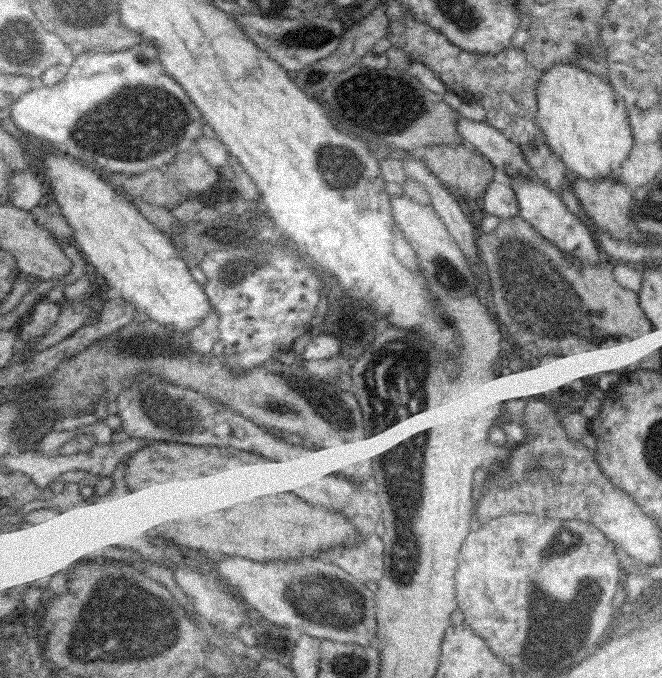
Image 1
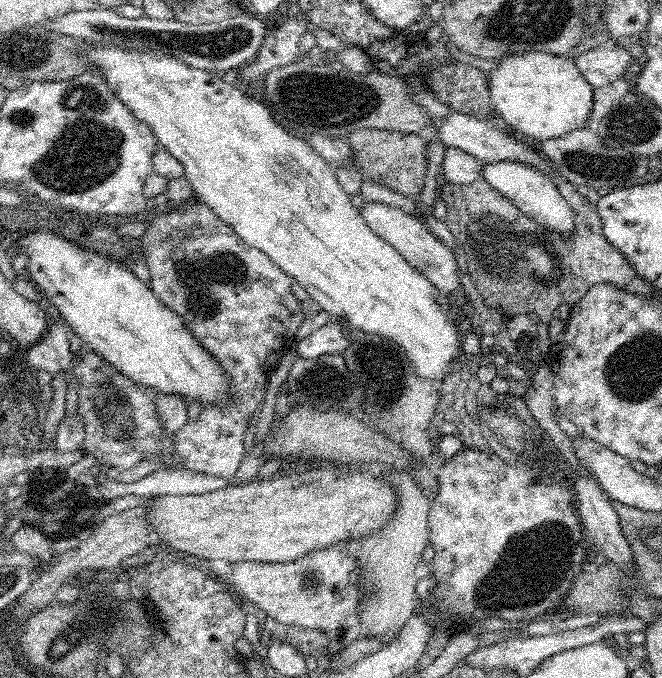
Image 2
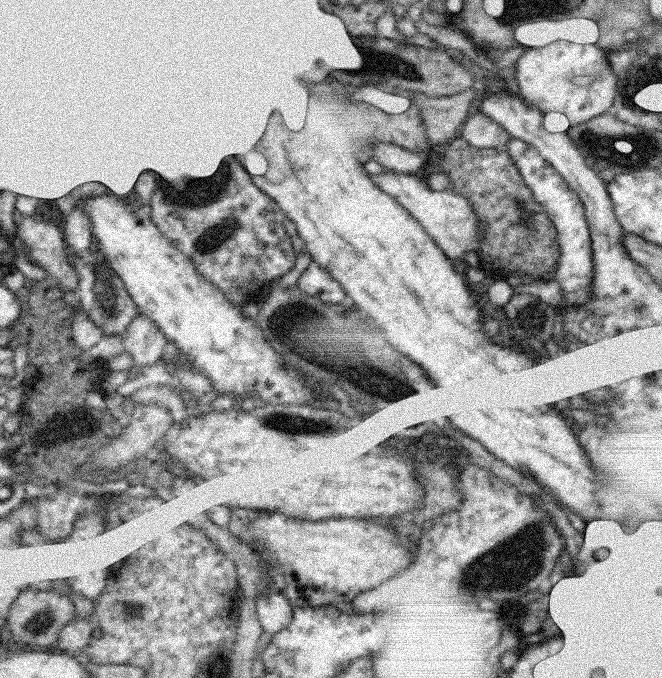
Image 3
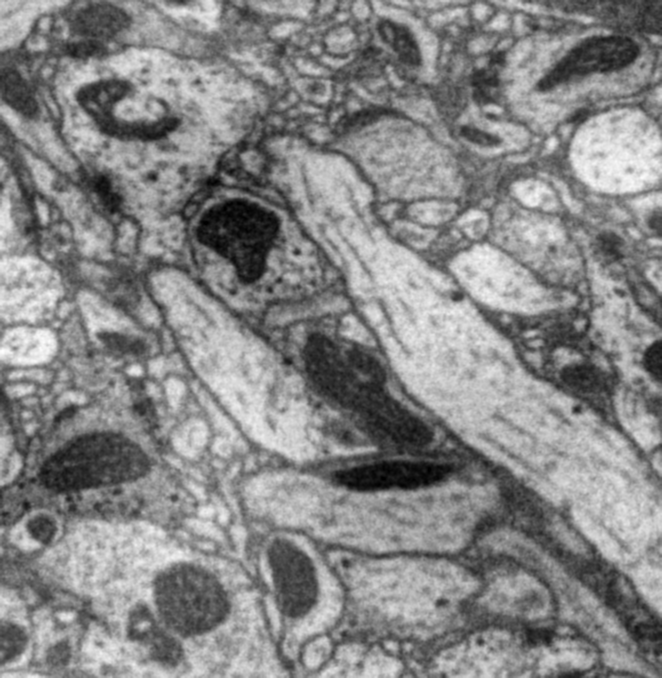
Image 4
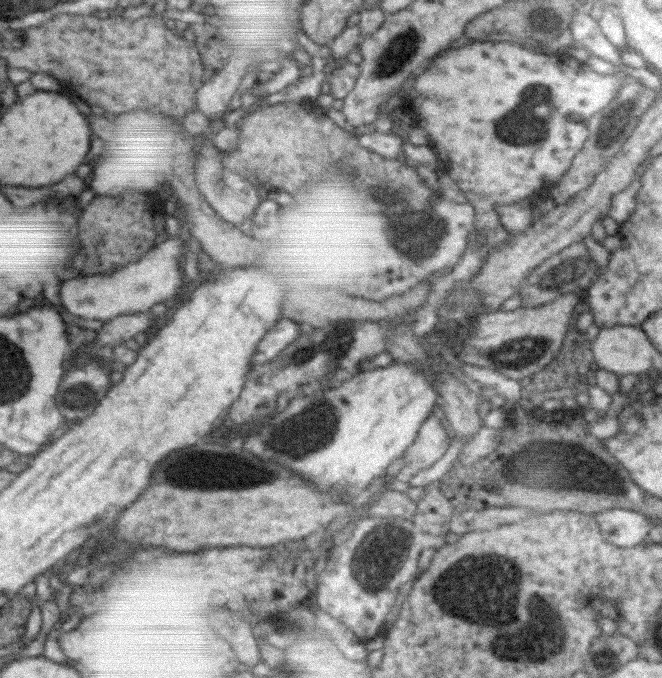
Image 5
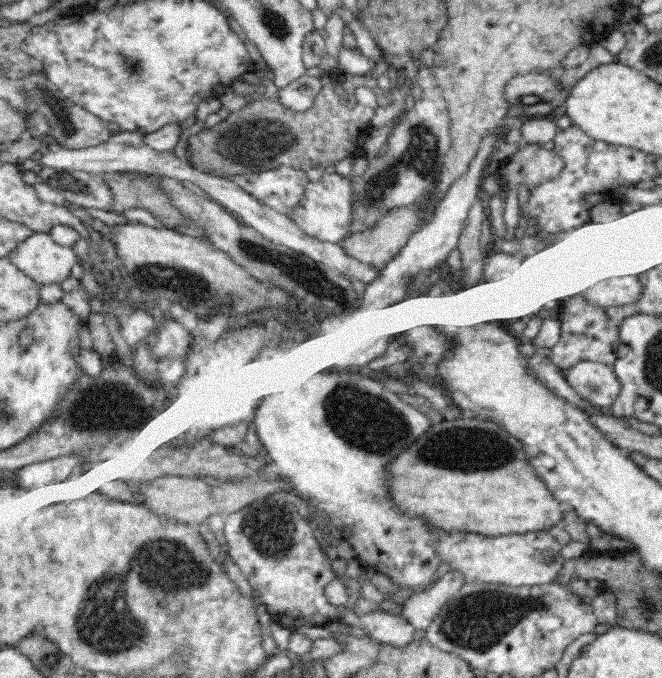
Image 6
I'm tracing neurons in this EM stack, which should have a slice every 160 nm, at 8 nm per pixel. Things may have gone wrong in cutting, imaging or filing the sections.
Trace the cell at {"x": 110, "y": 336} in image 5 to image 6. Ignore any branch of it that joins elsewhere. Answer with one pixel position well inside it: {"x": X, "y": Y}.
{"x": 501, "y": 268}

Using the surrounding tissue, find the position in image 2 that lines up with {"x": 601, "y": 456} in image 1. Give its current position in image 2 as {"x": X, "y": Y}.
{"x": 556, "y": 392}

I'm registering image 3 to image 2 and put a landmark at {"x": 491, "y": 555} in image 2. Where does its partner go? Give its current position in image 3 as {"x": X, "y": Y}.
{"x": 482, "y": 543}

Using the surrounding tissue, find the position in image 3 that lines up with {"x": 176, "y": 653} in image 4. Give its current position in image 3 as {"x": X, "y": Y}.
{"x": 145, "y": 623}

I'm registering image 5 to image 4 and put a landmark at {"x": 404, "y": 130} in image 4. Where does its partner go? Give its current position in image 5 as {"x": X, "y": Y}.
{"x": 258, "y": 117}

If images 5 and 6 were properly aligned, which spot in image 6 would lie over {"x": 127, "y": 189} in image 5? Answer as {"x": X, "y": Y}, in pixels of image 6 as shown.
{"x": 519, "y": 149}

